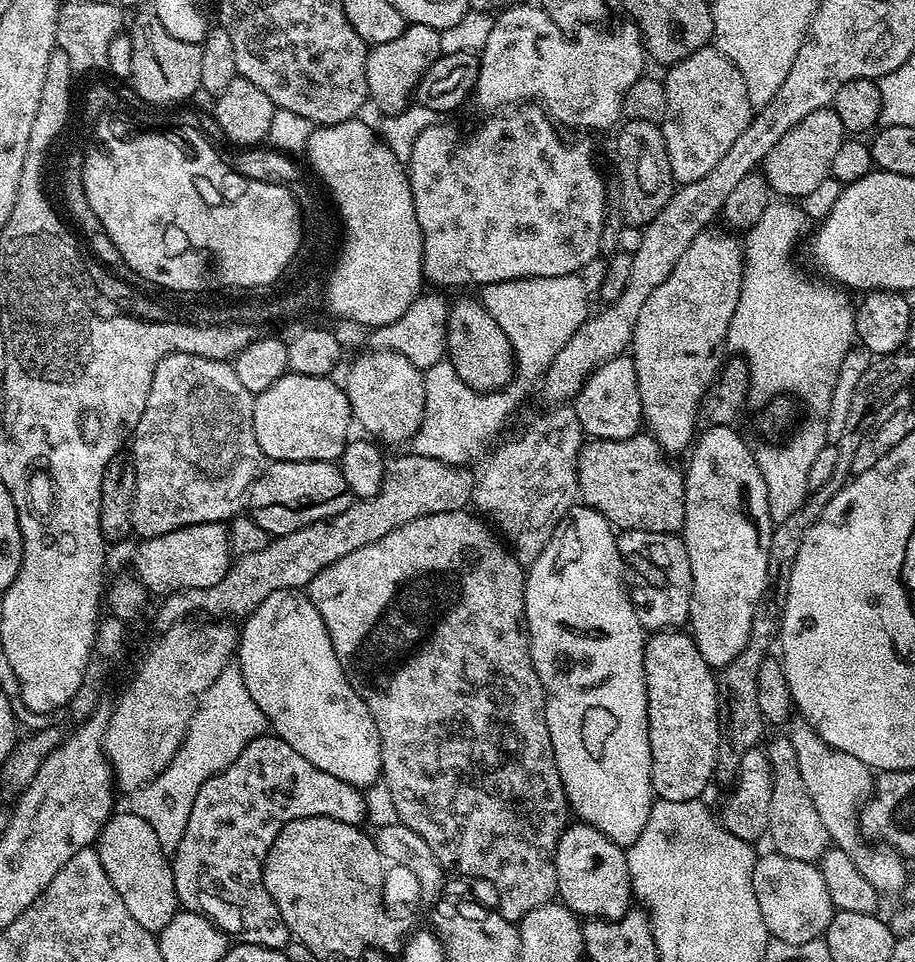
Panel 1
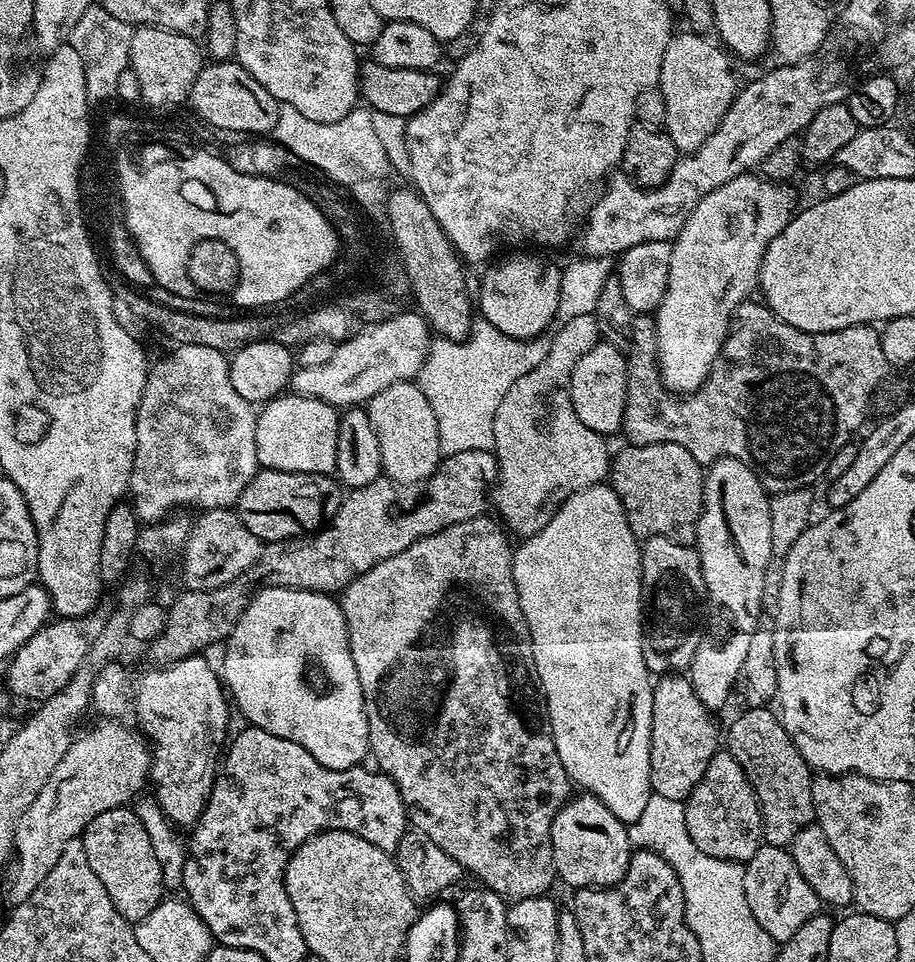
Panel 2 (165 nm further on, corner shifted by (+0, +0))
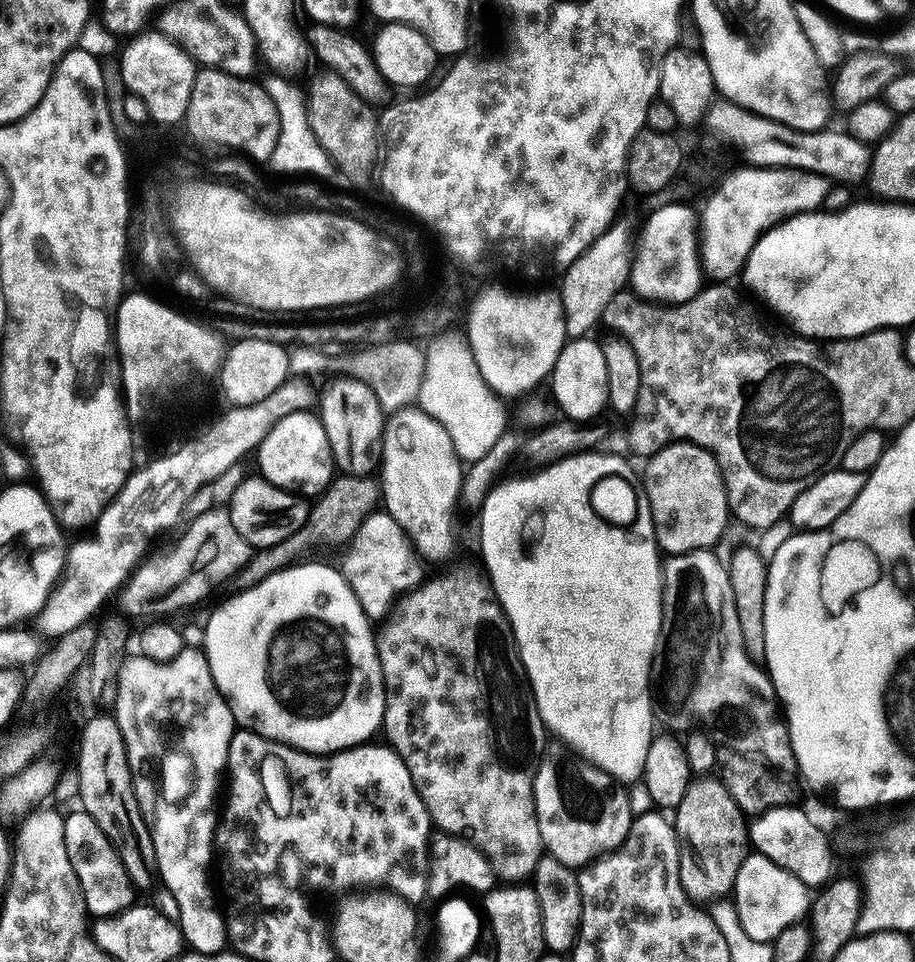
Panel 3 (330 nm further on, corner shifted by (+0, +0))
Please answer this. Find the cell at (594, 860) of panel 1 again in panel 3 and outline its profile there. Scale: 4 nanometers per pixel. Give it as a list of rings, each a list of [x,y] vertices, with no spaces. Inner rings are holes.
[[[549,755],[540,761],[540,768],[534,780],[534,802],[536,803],[538,830],[542,834],[542,842],[547,855],[558,858],[558,862],[562,862],[568,868],[579,870],[585,864],[591,864],[593,860],[598,860],[601,856],[616,851],[626,838],[634,817],[623,783],[617,782],[613,776],[606,774],[600,768],[595,768],[579,756],[567,755]]]

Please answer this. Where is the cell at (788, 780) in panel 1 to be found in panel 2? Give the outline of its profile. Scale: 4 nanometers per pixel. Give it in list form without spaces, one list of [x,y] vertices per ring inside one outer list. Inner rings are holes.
[[[752,706],[728,728],[726,750],[752,784],[764,827],[763,843],[775,848],[788,848],[793,838],[816,819],[812,797],[813,769],[802,758],[798,746],[784,728],[784,722],[768,706]]]

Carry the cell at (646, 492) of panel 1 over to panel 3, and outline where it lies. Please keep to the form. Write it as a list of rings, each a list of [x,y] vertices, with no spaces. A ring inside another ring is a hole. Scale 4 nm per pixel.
[[[677,442],[667,444],[662,450],[647,457],[645,464],[648,465],[645,466],[644,472],[642,468],[642,487],[646,490],[646,498],[650,498],[652,521],[656,524],[656,542],[661,553],[677,556],[683,552],[715,549],[715,544],[719,542],[720,535],[728,524],[728,516],[730,520],[730,509],[724,479],[711,452],[697,444]]]

